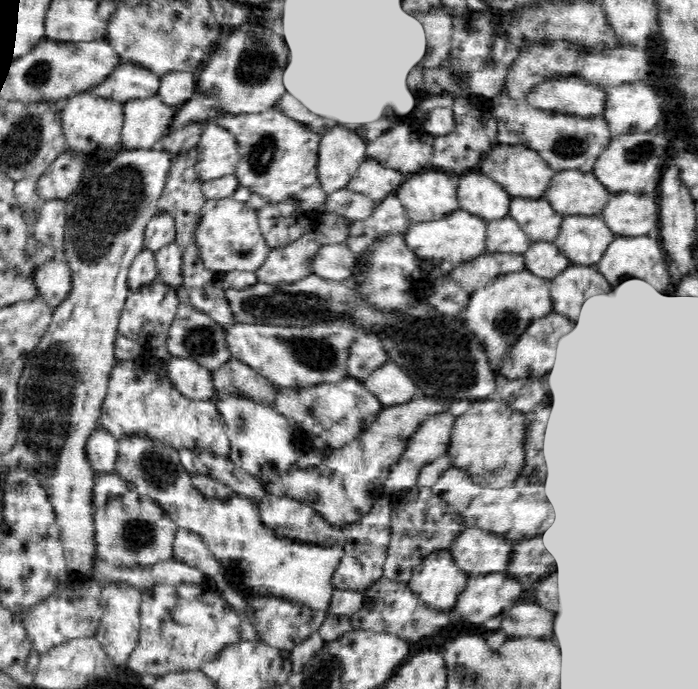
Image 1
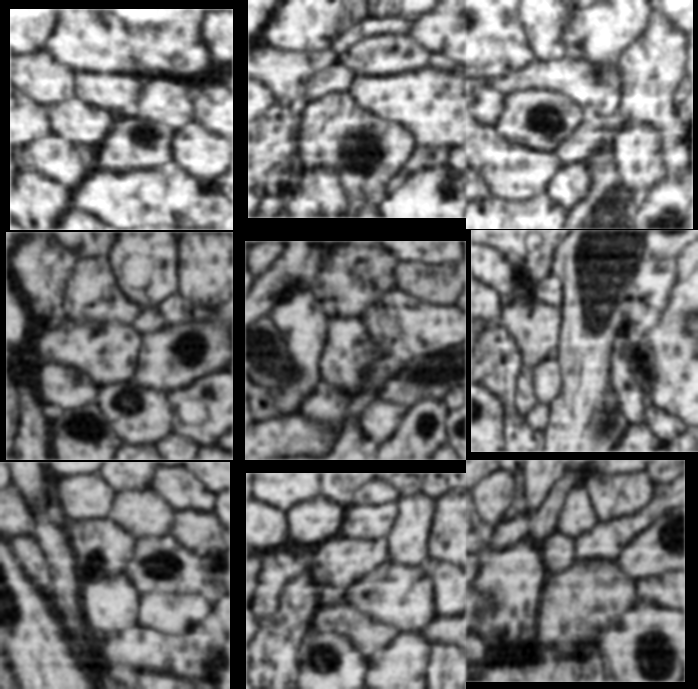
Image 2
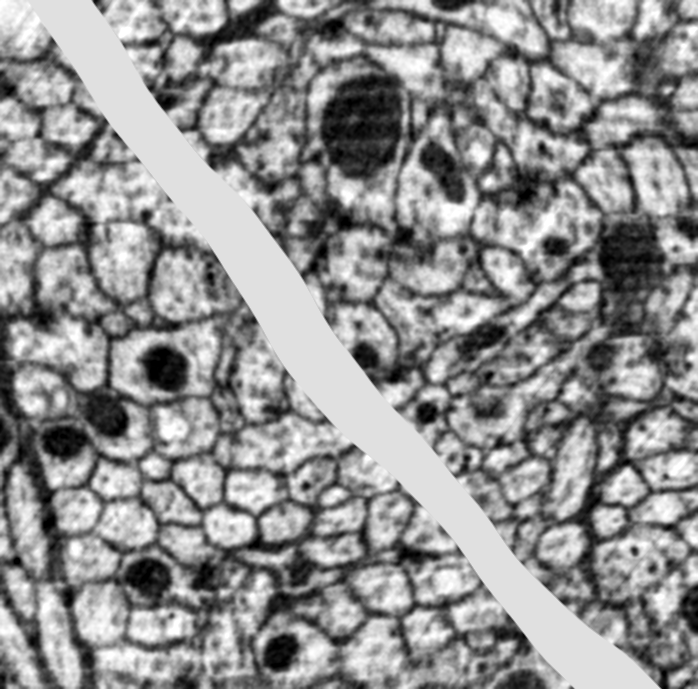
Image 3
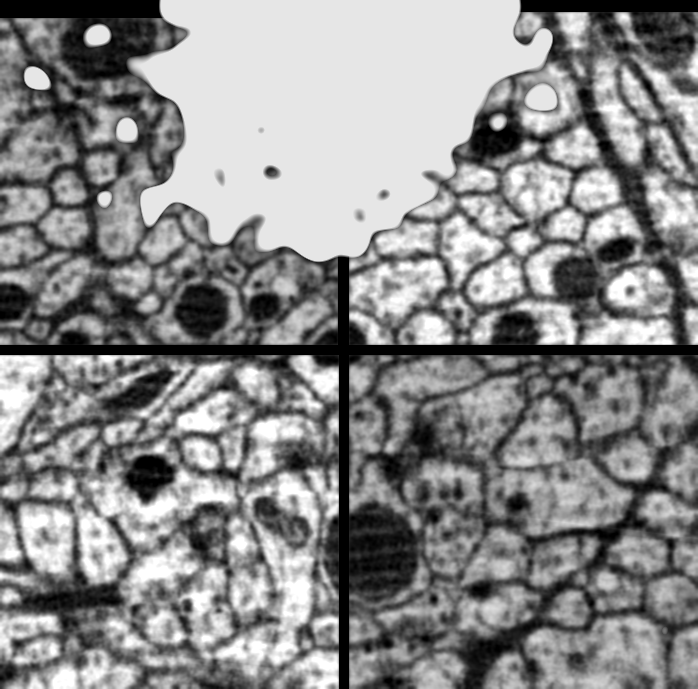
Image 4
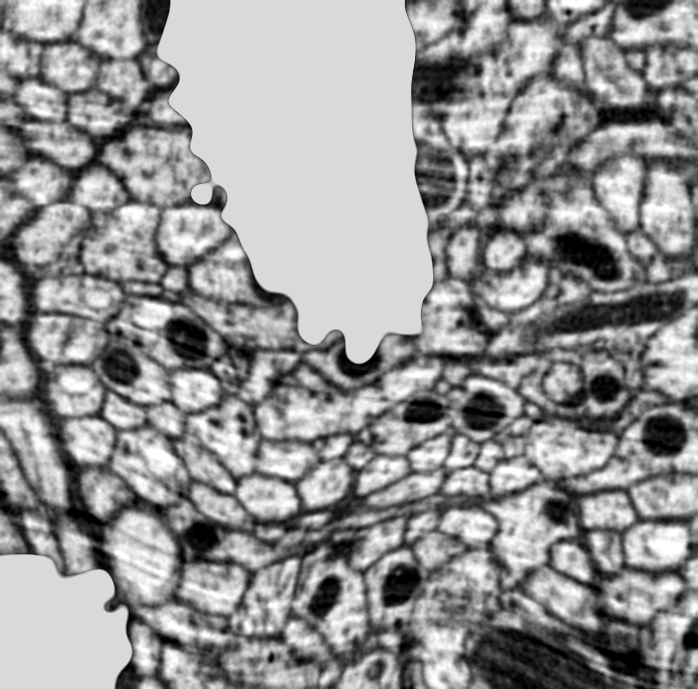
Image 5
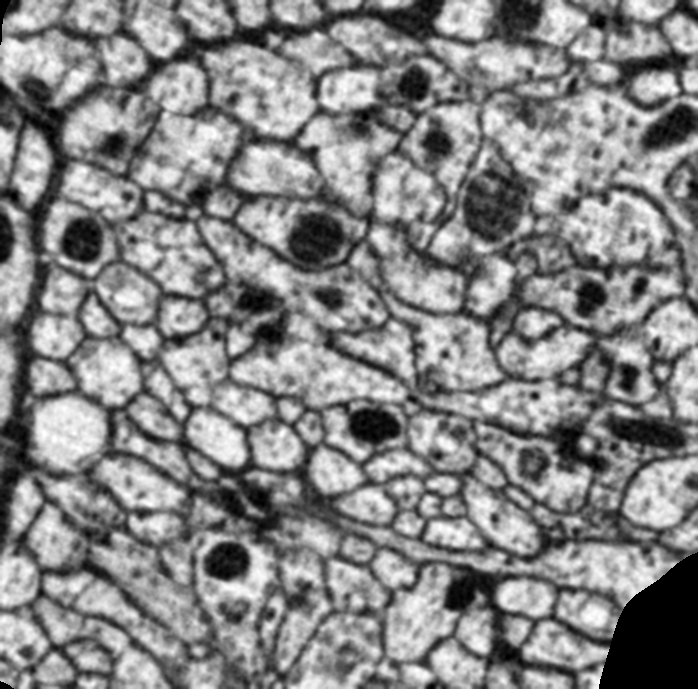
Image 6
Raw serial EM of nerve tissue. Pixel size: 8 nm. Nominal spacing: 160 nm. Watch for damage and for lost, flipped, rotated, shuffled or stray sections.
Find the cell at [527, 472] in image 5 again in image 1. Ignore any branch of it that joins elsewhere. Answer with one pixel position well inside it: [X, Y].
[217, 156]

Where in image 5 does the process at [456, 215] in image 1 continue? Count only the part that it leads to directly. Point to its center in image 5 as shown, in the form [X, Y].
[291, 460]

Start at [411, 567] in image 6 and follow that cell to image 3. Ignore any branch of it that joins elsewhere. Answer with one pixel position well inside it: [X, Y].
[440, 579]

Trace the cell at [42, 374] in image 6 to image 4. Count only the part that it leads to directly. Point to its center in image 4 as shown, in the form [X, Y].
[576, 149]

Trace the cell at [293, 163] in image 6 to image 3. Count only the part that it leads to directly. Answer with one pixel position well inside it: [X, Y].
[121, 254]

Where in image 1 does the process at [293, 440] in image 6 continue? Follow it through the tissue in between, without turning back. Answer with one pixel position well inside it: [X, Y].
[430, 194]

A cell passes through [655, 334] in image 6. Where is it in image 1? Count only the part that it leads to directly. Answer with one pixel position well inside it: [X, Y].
[100, 454]

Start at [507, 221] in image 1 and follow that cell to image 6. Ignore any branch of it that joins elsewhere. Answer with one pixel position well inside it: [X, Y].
[198, 363]

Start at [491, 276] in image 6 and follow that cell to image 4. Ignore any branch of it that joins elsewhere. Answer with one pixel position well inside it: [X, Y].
[232, 445]

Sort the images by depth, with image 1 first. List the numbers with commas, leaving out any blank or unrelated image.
1, 2, 3, 4, 5, 6

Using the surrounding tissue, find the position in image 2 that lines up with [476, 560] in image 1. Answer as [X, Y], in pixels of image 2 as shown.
[187, 151]

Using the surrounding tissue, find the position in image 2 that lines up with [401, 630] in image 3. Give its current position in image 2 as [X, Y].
[431, 634]

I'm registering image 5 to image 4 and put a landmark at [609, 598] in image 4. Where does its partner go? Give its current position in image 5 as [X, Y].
[129, 76]

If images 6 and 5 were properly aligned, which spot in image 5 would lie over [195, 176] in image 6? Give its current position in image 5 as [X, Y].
[148, 250]

